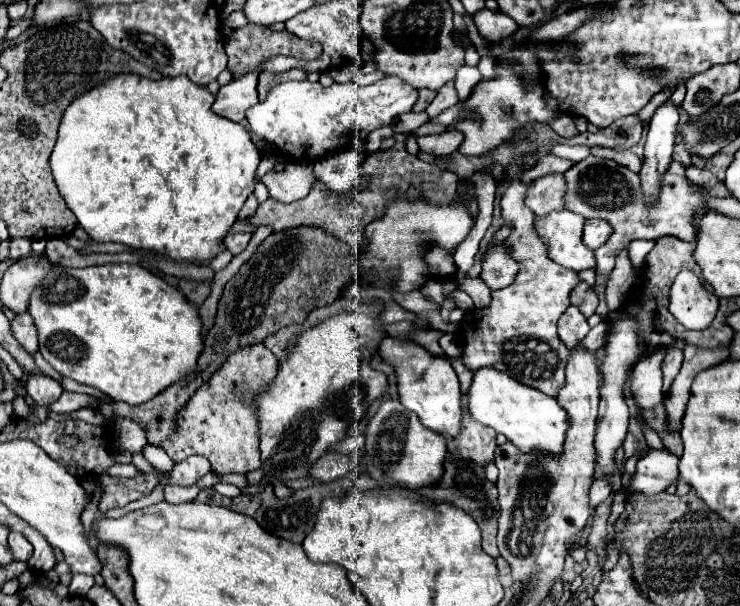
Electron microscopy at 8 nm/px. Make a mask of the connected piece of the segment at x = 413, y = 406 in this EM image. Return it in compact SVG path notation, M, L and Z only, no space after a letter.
M383 338L379 342L379 356L383 362L391 364L395 368L397 376L397 390L399 390L399 400L405 408L415 412L427 428L433 432L439 432L443 436L457 436L461 430L461 420L463 412L459 406L459 380L457 374L447 358L431 354L427 348L413 340L401 340L401 338Z

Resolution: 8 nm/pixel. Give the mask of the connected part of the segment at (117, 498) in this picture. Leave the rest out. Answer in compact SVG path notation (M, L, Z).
M153 470L149 474L137 474L135 478L111 478L101 474L101 486L103 496L99 500L99 510L107 512L111 508L121 508L129 504L131 500L139 500L141 496L151 494L151 490L159 484L159 480L165 476L161 470Z

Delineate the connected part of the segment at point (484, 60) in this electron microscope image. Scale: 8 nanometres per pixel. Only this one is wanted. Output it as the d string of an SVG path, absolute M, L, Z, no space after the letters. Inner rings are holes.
M481 56L477 68L481 72L484 80L491 80L497 76L497 73L494 70L494 65L494 59L487 56Z

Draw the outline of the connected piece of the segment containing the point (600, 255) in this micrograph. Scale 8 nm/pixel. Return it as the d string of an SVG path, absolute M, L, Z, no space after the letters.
M587 156L583 162L577 162L571 170L565 172L565 180L569 184L569 196L565 196L567 210L585 218L603 218L613 224L613 238L609 238L605 246L595 250L597 274L603 276L607 276L615 268L617 254L635 238L657 240L661 236L677 236L679 240L693 242L697 238L693 218L709 210L701 194L701 186L689 182L685 176L675 176L669 172L663 176L663 190L659 202L653 208L645 208L645 202L641 200L639 174L627 170L613 160L603 160L595 156Z

